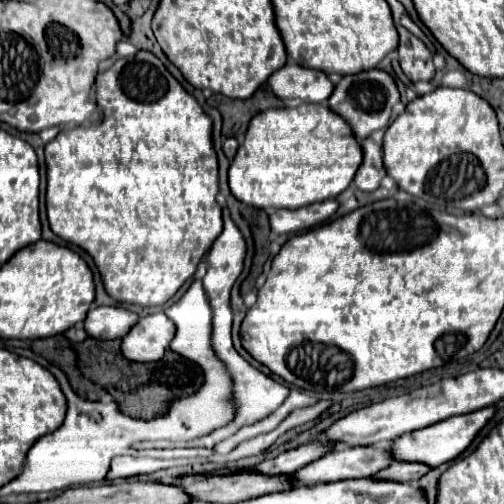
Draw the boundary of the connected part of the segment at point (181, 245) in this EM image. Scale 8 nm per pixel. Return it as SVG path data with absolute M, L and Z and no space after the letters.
M138 50L134 56L118 58L110 68L106 68L102 74L96 76L96 104L102 110L102 120L100 124L94 126L76 126L70 130L62 130L52 142L46 144L46 178L48 178L48 188L46 188L46 214L48 222L54 234L60 238L78 244L84 248L96 262L104 290L108 296L112 296L118 302L128 302L128 304L138 304L138 306L162 306L168 302L178 288L192 278L196 272L198 262L202 256L208 252L212 242L218 238L222 232L222 210L216 202L218 194L218 160L216 152L212 148L212 120L204 114L200 104L196 102L194 96L190 96L178 80L166 70L166 66L148 50Z

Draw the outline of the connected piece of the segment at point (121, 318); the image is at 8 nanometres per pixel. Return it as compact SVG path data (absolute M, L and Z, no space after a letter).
M96 306L84 318L84 328L88 336L96 340L114 340L126 336L126 332L136 324L136 314L114 306Z

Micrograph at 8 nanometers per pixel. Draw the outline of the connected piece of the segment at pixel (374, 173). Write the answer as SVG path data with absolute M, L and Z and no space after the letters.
M372 138L362 140L360 146L362 146L362 164L354 176L354 184L364 192L372 192L380 186L380 180L386 176L382 164L382 146L376 144Z

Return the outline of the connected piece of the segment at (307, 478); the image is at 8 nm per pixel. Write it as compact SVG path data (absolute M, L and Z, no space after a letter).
M334 446L320 460L312 460L292 476L296 476L296 486L318 484L330 480L352 480L368 478L378 470L390 466L390 456L384 446Z

